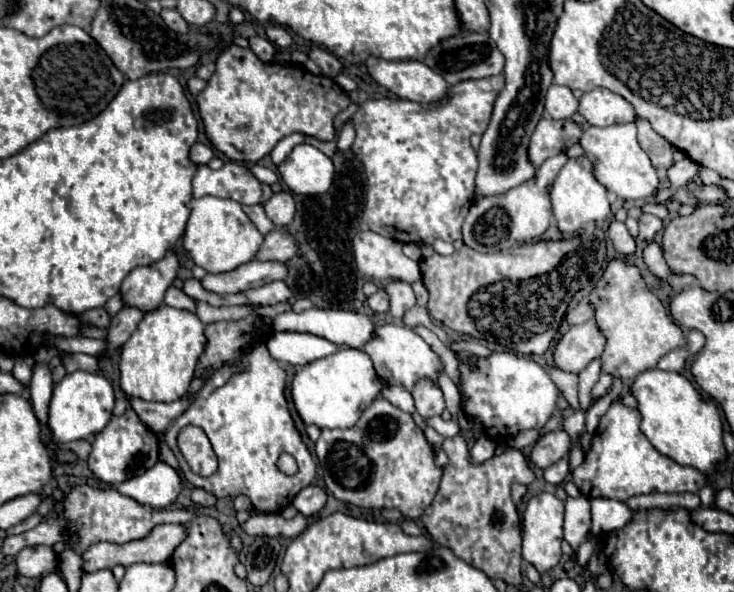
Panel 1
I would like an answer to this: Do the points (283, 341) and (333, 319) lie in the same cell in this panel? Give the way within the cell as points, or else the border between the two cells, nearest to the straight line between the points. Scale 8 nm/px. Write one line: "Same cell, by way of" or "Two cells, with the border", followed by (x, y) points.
Two cells, with the border (273, 331), (292, 331), (315, 334), (316, 336), (326, 338), (326, 340), (329, 340), (330, 342), (337, 344), (339, 347)

